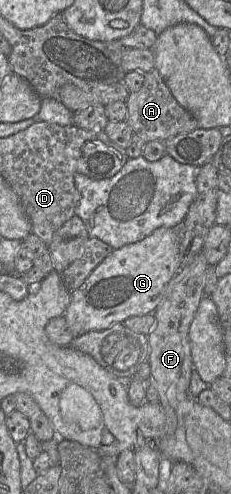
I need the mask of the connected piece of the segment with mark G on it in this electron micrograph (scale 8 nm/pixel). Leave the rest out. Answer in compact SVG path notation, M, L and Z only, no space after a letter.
M182 221L173 228L159 227L141 241L113 250L79 288L70 292L71 301L63 316L72 334L79 337L89 331L106 330L113 324L123 323L132 316L154 314L168 283L180 269L180 244L183 236Z

